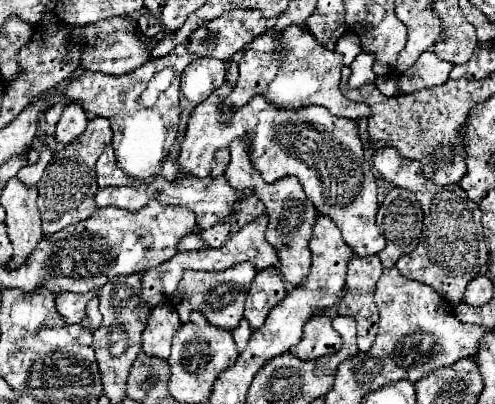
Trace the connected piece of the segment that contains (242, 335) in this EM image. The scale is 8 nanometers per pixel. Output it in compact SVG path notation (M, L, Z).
M241 320L241 324L233 330L233 338L237 342L237 350L243 352L245 346L247 346L247 342L249 342L249 338L251 338L251 328L249 328L247 320Z

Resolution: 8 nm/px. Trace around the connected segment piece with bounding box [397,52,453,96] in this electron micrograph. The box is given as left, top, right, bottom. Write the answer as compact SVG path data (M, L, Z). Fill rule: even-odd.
M423 52L407 72L397 76L397 94L407 96L425 88L441 86L447 82L451 68L453 66L445 60L437 60L433 52Z

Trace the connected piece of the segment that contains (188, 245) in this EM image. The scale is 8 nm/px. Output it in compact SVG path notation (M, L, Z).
M187 234L179 242L179 252L183 252L183 250L201 250L201 248L207 248L207 244L201 238L197 238L197 234Z

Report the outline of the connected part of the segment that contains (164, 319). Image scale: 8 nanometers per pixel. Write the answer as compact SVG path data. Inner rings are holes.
M171 304L153 308L147 328L143 330L143 352L147 356L169 358L171 340L179 328L181 328L181 322Z

